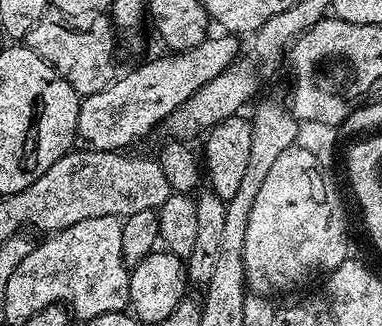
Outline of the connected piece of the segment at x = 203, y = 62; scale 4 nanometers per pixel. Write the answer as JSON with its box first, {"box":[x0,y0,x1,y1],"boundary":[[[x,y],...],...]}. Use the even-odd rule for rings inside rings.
{"box":[77,34,240,152],"boundary":[[[218,34],[215,38],[207,38],[204,42],[200,42],[200,46],[192,46],[188,51],[181,54],[165,54],[159,60],[150,60],[147,64],[142,64],[139,68],[131,70],[127,76],[119,75],[111,80],[108,87],[100,90],[91,96],[81,97],[82,105],[80,106],[80,114],[78,115],[78,135],[77,139],[82,140],[87,149],[95,152],[117,152],[126,150],[129,144],[134,144],[137,140],[142,140],[158,123],[169,121],[174,111],[184,102],[188,102],[188,98],[192,98],[192,94],[196,94],[196,90],[200,90],[200,86],[208,86],[208,82],[212,82],[212,78],[216,78],[216,74],[224,74],[224,70],[228,70],[228,66],[233,64],[240,55],[238,49],[239,37],[234,34]]]}

